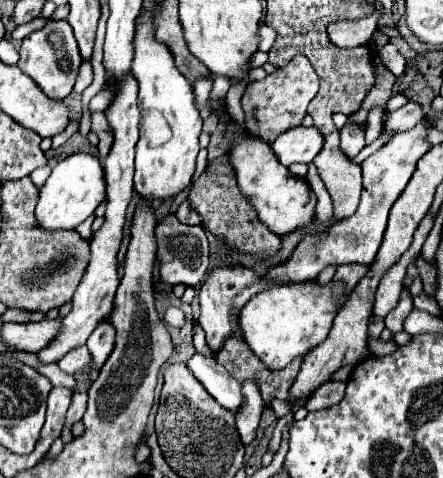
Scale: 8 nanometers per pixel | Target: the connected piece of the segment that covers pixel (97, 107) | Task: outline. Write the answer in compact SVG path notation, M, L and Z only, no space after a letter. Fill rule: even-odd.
M103 89L103 91L99 91L99 93L91 99L91 103L89 103L89 111L105 111L111 99L113 99L113 89Z

